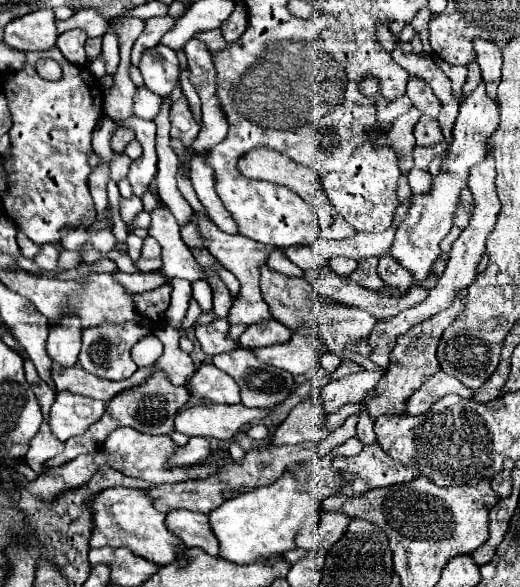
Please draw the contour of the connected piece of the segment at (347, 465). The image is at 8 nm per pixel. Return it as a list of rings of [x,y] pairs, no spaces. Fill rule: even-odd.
[[[370,444],[364,446],[358,456],[352,458],[334,458],[334,468],[344,468],[344,472],[352,472],[352,484],[342,488],[342,494],[360,496],[372,488],[384,488],[392,484],[404,484],[408,480],[418,478],[416,464],[400,464],[398,460],[390,458],[382,446]]]

